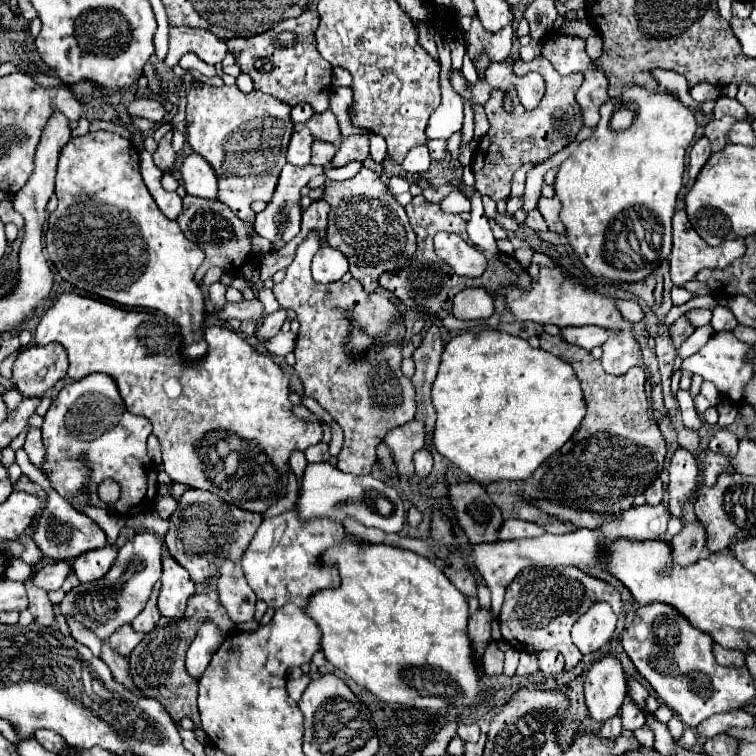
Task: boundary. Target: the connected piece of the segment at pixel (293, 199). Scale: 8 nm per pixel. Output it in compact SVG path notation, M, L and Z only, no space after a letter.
M286 164L281 170L272 204L268 204L264 212L256 214L256 222L254 222L256 232L262 238L270 240L270 242L276 242L276 240L290 242L300 232L300 216L302 216L302 210L298 206L300 190L308 184L308 180L312 176L320 174L324 174L324 168L321 166L312 166L312 164L308 164L308 166L292 166L292 164Z

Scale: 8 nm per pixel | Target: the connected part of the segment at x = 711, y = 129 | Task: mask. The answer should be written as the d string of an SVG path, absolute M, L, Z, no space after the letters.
M724 116L722 120L712 120L706 126L706 138L712 144L712 152L720 152L726 144L728 144L728 136L730 136L730 128L732 124L736 124L738 120L732 116Z

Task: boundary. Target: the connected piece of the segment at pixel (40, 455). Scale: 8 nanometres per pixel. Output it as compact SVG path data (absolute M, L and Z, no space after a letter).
M30 428L28 436L26 436L24 450L28 452L30 462L34 466L42 466L42 462L44 462L44 444L42 444L42 434L40 434L38 428Z

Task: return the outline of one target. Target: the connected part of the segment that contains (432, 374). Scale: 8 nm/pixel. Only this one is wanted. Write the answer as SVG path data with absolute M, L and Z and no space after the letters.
M432 326L430 332L426 334L426 338L422 340L422 346L414 350L414 362L416 362L416 372L412 376L412 384L416 388L416 420L426 422L426 430L430 434L430 430L434 428L436 422L436 410L432 406L432 382L438 374L438 364L440 364L440 356L444 350L444 342L440 338L438 326Z

